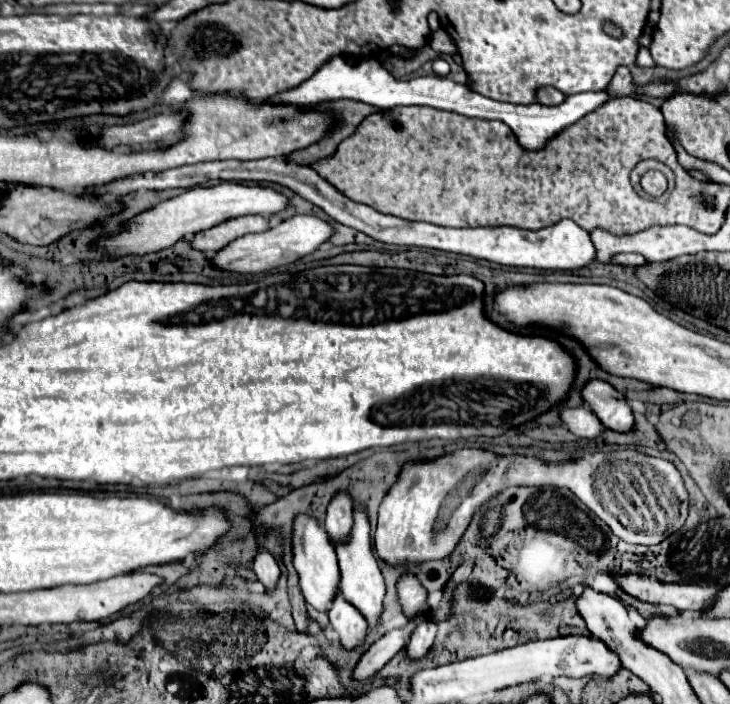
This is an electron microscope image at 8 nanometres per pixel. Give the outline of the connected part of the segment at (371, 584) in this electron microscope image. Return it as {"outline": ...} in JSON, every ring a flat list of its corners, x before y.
{"outline":[[355,508,355,524,349,544,337,544,337,558,341,568,341,594,343,598,355,606,363,618,367,620,369,628,377,628,381,624,383,614,383,598,385,598,385,582,377,566,377,558,371,550,371,534,369,534,369,520,363,508]]}

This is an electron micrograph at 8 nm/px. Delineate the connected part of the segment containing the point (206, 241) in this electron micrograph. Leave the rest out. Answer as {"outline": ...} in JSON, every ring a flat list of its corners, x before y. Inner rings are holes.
{"outline":[[241,216,235,220,227,220,223,224,217,224,209,230,197,232,193,238,193,248,201,252,219,252,229,242,253,234,253,232,265,232,269,230,269,220,263,216]]}

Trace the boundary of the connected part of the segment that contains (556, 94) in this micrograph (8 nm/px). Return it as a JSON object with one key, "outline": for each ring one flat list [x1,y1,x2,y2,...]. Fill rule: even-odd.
{"outline":[[545,86,545,88,539,88,539,90,537,90,537,104,555,106,555,104,561,104,563,100,565,100,565,94,559,92,557,88]]}

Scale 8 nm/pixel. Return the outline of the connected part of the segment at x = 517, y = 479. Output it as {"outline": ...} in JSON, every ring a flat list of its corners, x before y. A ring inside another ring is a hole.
{"outline":[[463,448,463,450,457,450,455,454,447,454,443,458,437,458,433,462,419,462,419,464,405,464,403,472,401,472,401,480,397,484,393,484,391,492,383,498,383,504,379,506,379,522,377,522,377,530,375,530,375,550,377,550,377,556,393,566,393,564,421,564,421,562,429,562,429,560,443,560,445,556,449,556,461,536,465,534,465,530,469,528,471,524,471,518,475,516,475,512,481,508,481,506,487,506,493,498,497,498,501,494,503,488,509,488,509,486,557,486,557,488,569,488,583,504,587,504,587,508,591,508,617,536,621,536,621,540,629,542,629,544,659,544,663,542,673,530,681,528,683,520,687,518,687,490,683,486,683,478,681,474,677,472,677,468,663,460,663,458,651,458,651,456,645,456,645,454,637,454,637,452,619,452,619,454,585,454,583,458,579,458,577,462,565,462,565,464,547,464,543,460,537,460,537,458,523,458,523,456,497,456,493,452,485,452,485,450,477,450,477,448],[611,458,629,458,629,462,643,462,647,460,647,464,651,464,653,470,657,472,665,472,665,478,669,480,669,488,677,488,673,492,675,496,675,504,673,510,667,512,667,522,655,522,653,518,653,526,639,526,639,528,625,528,611,512,607,512,601,504,601,498,599,498,599,490,595,486,595,474,597,474,597,468,603,466,603,464,609,464]]}

